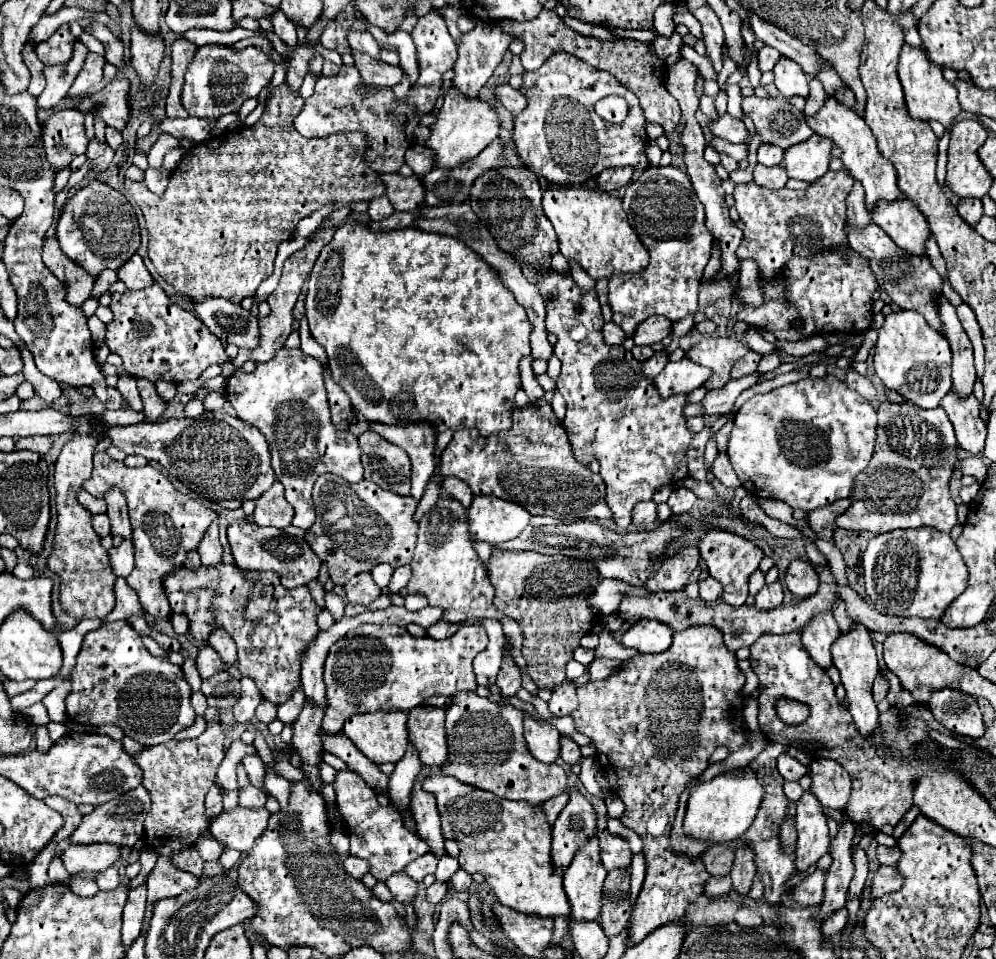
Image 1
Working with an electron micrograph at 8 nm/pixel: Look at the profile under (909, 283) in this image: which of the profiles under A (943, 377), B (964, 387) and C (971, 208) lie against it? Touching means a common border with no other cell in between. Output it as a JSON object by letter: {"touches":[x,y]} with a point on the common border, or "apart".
{"A":{"touches":[923,317]},"B":{"touches":[938,312]},"C":"apart"}

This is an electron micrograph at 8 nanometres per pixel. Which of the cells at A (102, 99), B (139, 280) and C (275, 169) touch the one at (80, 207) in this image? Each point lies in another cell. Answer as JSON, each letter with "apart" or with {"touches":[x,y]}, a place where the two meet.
{"A":"apart","B":{"touches":[126,261]},"C":{"touches":[126,198]}}

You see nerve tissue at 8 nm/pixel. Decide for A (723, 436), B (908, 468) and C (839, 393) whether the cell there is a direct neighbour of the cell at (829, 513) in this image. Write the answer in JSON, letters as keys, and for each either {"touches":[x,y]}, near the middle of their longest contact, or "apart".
{"A":"apart","B":{"touches":[842,513]},"C":{"touches":[828,503]}}

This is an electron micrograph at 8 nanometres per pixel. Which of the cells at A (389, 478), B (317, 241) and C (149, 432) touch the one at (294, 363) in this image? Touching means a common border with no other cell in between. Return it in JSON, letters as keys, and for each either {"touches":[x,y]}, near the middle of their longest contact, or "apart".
{"A":{"touches":[360,457]},"B":{"touches":[272,357]},"C":{"touches":[265,441]}}

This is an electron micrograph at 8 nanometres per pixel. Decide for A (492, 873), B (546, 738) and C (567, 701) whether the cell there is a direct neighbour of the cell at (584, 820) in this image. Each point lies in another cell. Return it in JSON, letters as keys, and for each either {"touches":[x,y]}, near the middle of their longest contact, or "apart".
{"A":{"touches":[550,853]},"B":"apart","C":"apart"}

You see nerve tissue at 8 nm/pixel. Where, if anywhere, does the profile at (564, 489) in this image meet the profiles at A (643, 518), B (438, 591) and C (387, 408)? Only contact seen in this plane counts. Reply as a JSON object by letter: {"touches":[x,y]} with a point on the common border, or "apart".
{"A":"apart","B":{"touches":[431,507]},"C":{"touches":[492,433]}}

